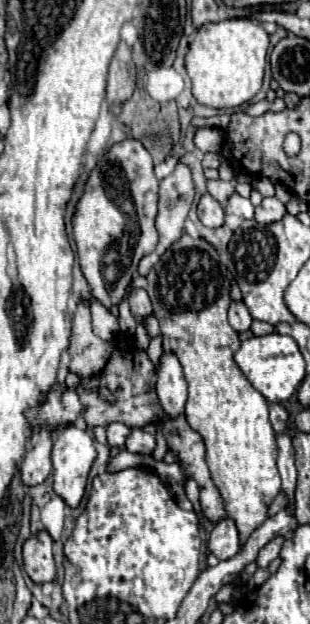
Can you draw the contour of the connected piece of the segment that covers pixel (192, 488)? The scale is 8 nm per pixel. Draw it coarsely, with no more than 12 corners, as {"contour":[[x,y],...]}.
{"contour":[[192,478],[185,482],[185,494],[199,510],[199,486]]}

